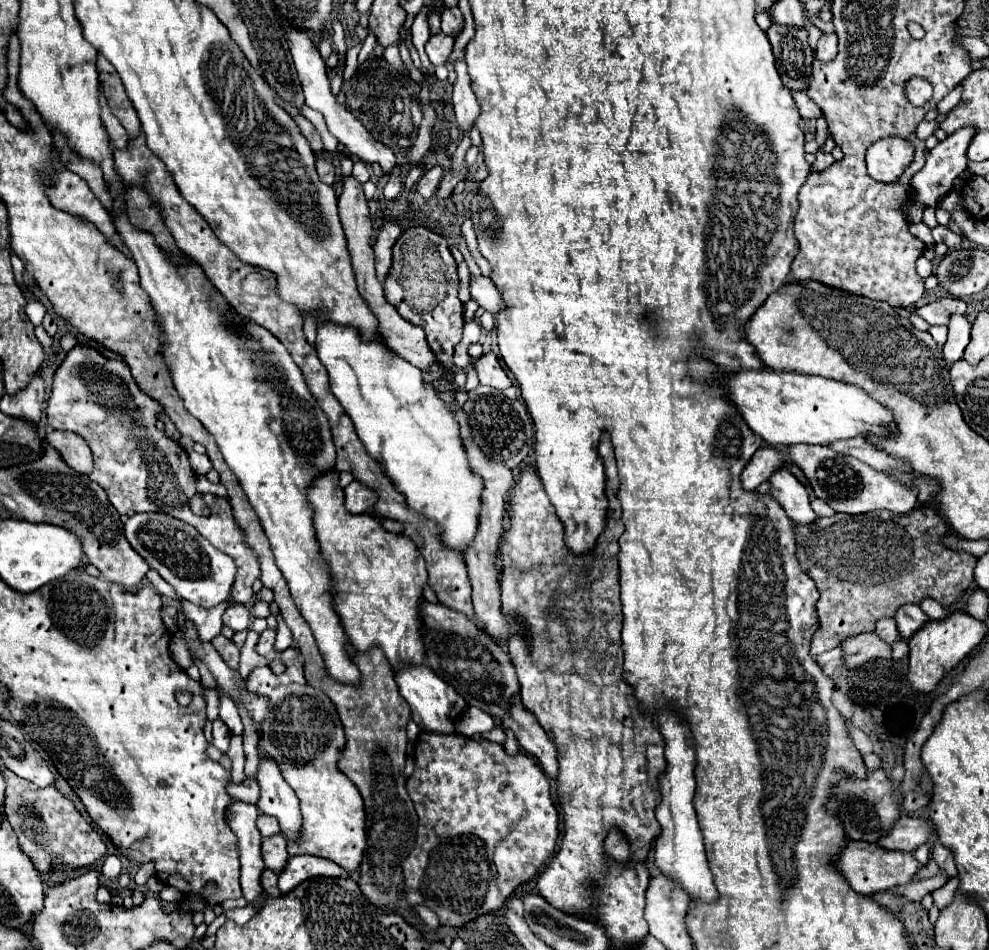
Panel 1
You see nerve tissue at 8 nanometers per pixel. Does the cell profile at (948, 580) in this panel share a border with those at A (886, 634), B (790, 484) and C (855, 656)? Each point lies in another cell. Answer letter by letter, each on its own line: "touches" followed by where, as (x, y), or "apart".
A: touches (879, 620)
B: touches (806, 523)
C: touches (855, 634)

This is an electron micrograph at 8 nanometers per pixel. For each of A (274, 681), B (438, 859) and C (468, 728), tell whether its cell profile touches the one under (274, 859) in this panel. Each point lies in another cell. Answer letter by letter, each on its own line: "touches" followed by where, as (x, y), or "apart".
A: touches (286, 848)
B: apart
C: apart

